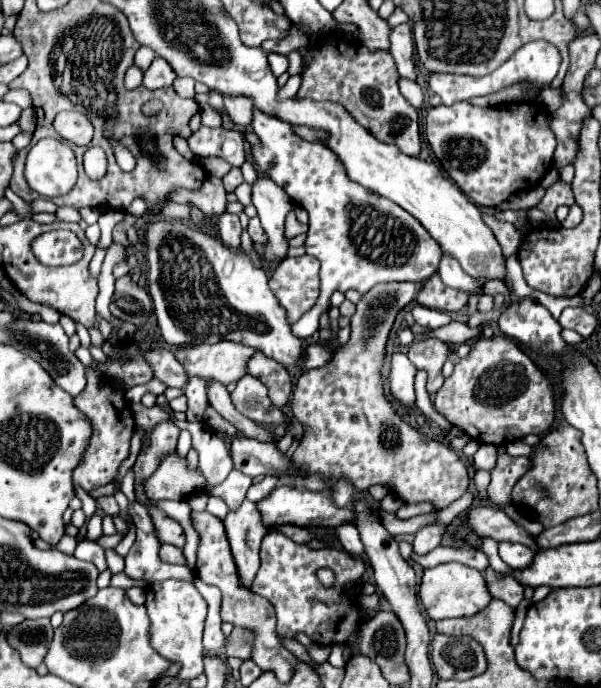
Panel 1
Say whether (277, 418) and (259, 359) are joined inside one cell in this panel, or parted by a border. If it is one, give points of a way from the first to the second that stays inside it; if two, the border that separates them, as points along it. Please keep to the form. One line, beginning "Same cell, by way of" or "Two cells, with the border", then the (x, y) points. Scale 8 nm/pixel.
Two cells, with the border (247, 373), (259, 378), (266, 385), (268, 398), (274, 406), (281, 408)

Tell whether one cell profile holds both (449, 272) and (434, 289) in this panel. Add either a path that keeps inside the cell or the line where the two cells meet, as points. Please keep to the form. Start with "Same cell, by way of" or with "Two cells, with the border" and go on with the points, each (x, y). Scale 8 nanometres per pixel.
Two cells, with the border (438, 271), (444, 284), (462, 290), (462, 292), (466, 292), (470, 296)

